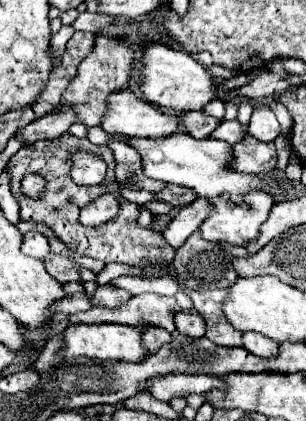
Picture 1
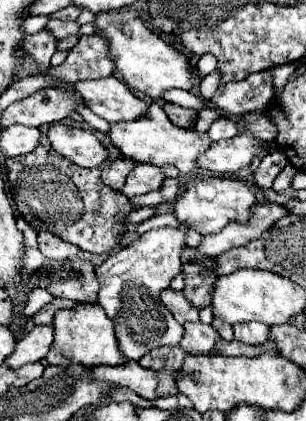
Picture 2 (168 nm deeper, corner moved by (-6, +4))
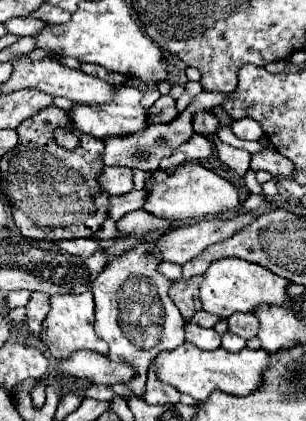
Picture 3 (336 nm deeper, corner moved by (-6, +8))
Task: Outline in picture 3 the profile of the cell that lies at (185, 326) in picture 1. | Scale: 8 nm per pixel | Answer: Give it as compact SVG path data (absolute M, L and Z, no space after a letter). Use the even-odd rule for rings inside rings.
M194 322L186 324L186 340L196 344L198 348L204 348L204 350L220 348L220 334L214 328L208 330L208 328L202 328Z

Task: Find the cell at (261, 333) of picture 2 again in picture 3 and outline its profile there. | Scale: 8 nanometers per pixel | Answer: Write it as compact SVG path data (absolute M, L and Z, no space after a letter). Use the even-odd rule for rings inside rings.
M246 312L246 314L234 314L228 318L228 330L244 340L250 340L258 334L258 320L254 314Z

